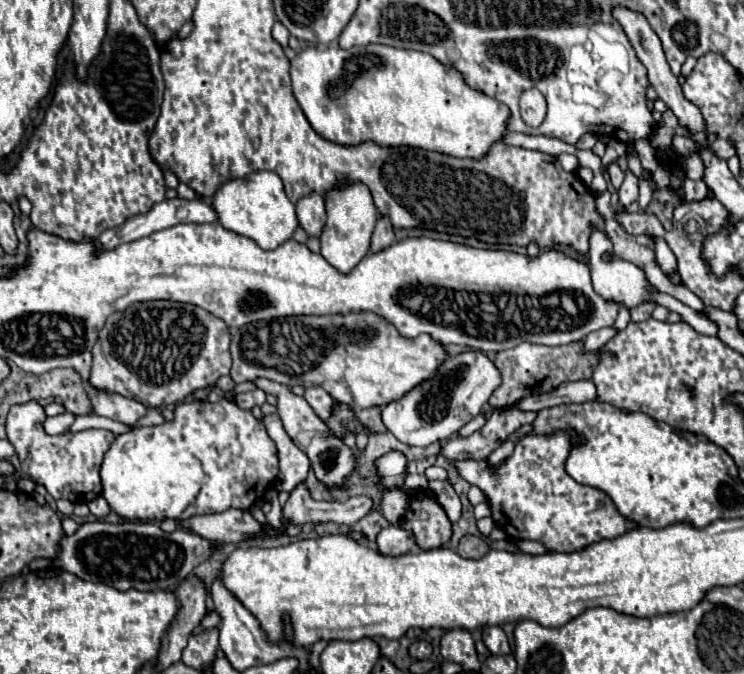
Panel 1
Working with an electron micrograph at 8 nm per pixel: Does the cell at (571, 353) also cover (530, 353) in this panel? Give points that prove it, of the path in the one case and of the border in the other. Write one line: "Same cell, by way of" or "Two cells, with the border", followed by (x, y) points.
Same cell, by way of (550, 353)

